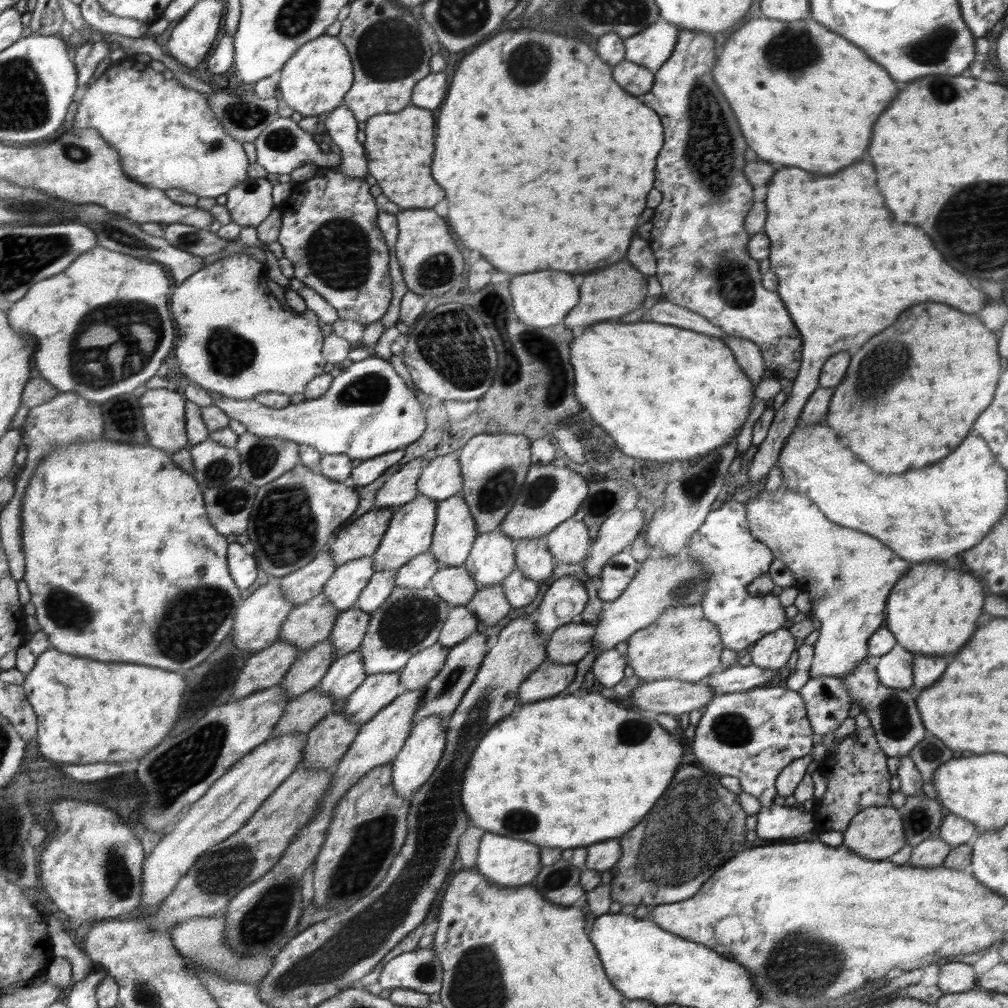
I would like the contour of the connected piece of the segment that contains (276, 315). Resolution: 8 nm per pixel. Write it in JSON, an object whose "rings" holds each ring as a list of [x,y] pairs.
{"rings":[[[242,252],[220,259],[195,272],[174,289],[174,321],[178,322],[178,348],[174,350],[174,354],[178,359],[179,372],[185,376],[185,383],[196,383],[208,391],[214,391],[224,397],[234,399],[254,399],[257,395],[271,391],[287,395],[288,397],[304,393],[308,385],[324,372],[324,364],[326,364],[324,362],[325,358],[322,358],[324,355],[322,340],[324,338],[322,338],[322,332],[320,332],[320,328],[316,324],[316,315],[316,313],[308,309],[300,312],[300,314],[284,310],[282,304],[274,298],[274,294],[268,288],[266,268],[247,253]]]}

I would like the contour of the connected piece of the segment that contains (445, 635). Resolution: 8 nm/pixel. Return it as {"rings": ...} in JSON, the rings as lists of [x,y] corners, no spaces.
{"rings":[[[466,605],[452,606],[437,642],[447,649],[452,648],[474,634],[478,625],[475,614]]]}

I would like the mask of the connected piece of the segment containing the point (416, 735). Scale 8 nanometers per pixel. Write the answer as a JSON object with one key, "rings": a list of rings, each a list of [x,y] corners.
{"rings":[[[429,716],[429,718],[422,719],[413,725],[412,734],[406,739],[405,746],[401,748],[400,754],[393,760],[393,787],[398,796],[412,798],[428,782],[433,771],[440,766],[447,742],[448,722],[442,722],[439,716]]]}

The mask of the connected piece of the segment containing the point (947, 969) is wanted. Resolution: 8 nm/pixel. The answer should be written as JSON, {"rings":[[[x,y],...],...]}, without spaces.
{"rings":[[[948,962],[941,966],[938,988],[943,995],[966,992],[975,988],[977,973],[974,967],[962,962]]]}

